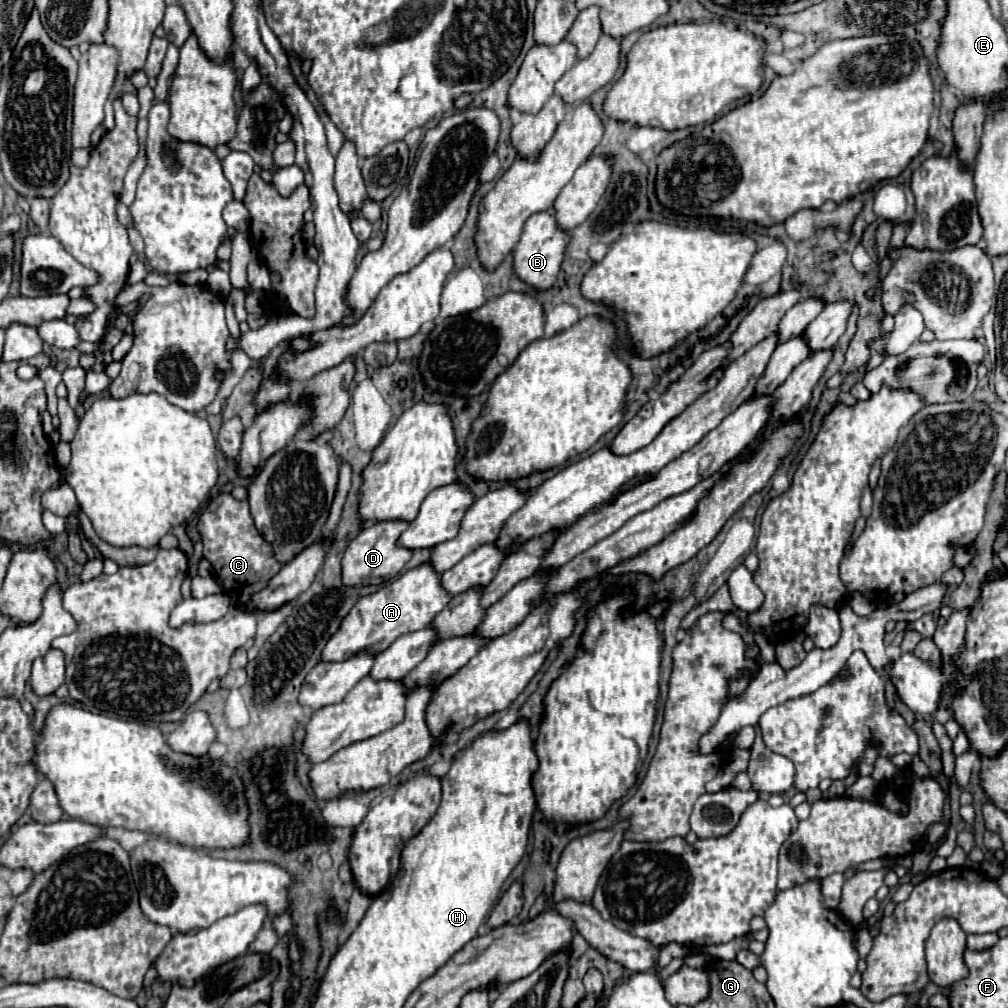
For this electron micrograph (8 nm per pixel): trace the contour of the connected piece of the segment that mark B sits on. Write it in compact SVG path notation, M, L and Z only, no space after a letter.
M554 207L548 209L548 211L544 211L544 213L534 213L526 221L526 227L522 231L522 237L516 243L516 247L514 247L514 271L518 273L518 277L522 281L534 285L540 291L552 287L554 281L556 281L556 275L560 271L560 265L564 261L566 247L568 247L570 239L572 239L570 233L558 227Z

